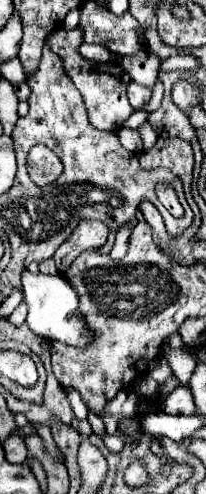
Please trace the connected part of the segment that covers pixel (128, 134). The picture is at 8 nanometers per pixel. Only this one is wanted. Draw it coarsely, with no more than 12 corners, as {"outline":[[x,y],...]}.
{"outline":[[119,129],[119,143],[139,153],[143,141],[137,129]]}

